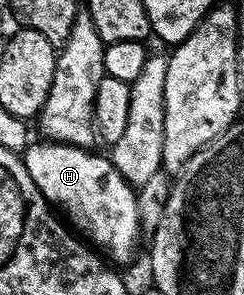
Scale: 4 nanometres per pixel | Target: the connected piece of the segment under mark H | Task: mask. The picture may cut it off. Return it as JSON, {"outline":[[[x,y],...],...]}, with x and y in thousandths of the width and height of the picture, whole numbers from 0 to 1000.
{"outline":[[[164,478],[123,485],[94,512],[102,566],[152,644],[279,742],[336,810],[361,814],[402,851],[434,847],[480,888],[520,885],[561,834],[570,797],[570,695],[545,661],[557,658],[549,634],[443,532],[365,522],[381,515],[324,495]]]}

